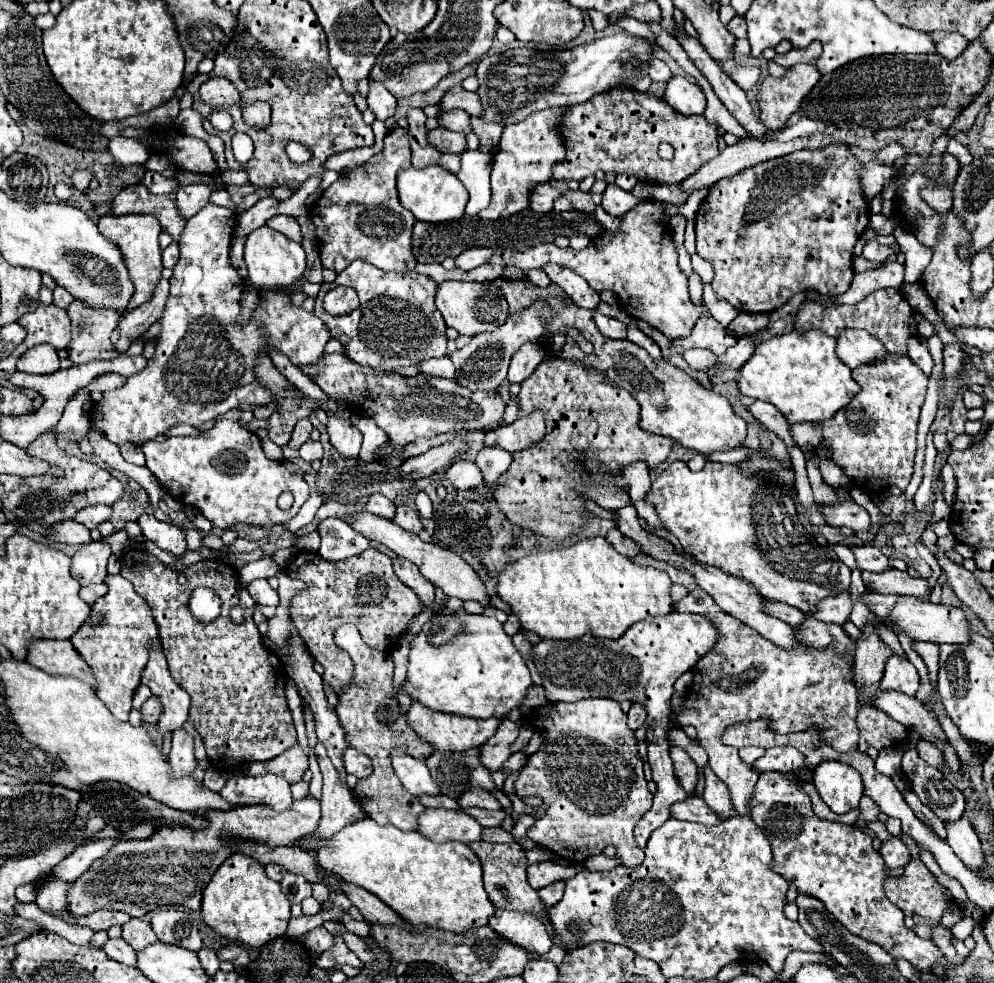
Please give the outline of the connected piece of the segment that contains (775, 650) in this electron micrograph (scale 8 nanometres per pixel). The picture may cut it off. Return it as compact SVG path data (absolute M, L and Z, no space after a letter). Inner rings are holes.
M701 588L691 590L683 600L673 604L673 610L701 614L713 620L719 632L715 646L693 666L693 684L685 694L683 708L673 712L673 724L679 728L687 724L697 728L699 744L709 754L709 766L729 786L733 808L737 808L739 814L749 816L747 800L751 800L759 774L739 758L737 750L721 744L721 734L727 726L747 720L745 716L767 716L767 720L771 720L769 730L777 734L817 728L823 732L823 740L835 750L853 752L857 748L857 692L851 678L853 656L841 656L833 648L779 648L741 620L721 612Z

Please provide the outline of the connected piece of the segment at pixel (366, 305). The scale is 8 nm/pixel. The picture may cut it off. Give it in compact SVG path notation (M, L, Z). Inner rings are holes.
M355 260L341 274L337 274L337 280L333 284L321 284L313 314L325 322L331 338L337 338L347 350L347 356L353 358L357 364L381 370L395 370L403 366L413 366L427 358L445 356L447 326L435 306L435 292L435 280L417 274L415 270L409 270L405 274L383 272L365 260ZM335 284L351 286L361 298L361 306L349 316L329 316L323 310L323 296Z

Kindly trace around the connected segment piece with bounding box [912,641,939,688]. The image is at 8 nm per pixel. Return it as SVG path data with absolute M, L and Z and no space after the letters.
M913 641L912 647L917 650L917 654L923 658L927 670L929 670L929 680L931 686L937 686L937 672L939 672L939 646L937 644L927 644L927 642Z

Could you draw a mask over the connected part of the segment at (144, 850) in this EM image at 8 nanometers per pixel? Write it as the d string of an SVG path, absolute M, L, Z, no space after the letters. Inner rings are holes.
M307 796L303 800L295 800L291 808L285 812L273 812L269 806L237 806L231 810L199 810L195 816L207 820L207 826L199 832L189 826L163 826L157 832L153 832L145 840L119 840L101 860L93 862L93 866L79 876L79 880L69 884L67 890L67 908L75 916L85 916L95 910L115 910L125 912L131 918L141 918L147 912L159 910L163 906L185 906L191 910L201 908L201 894L205 886L209 884L215 870L235 852L229 848L229 840L251 840L267 844L269 848L277 846L293 846L303 836L309 836L315 832L317 822L321 818L321 802L317 802L313 796Z

